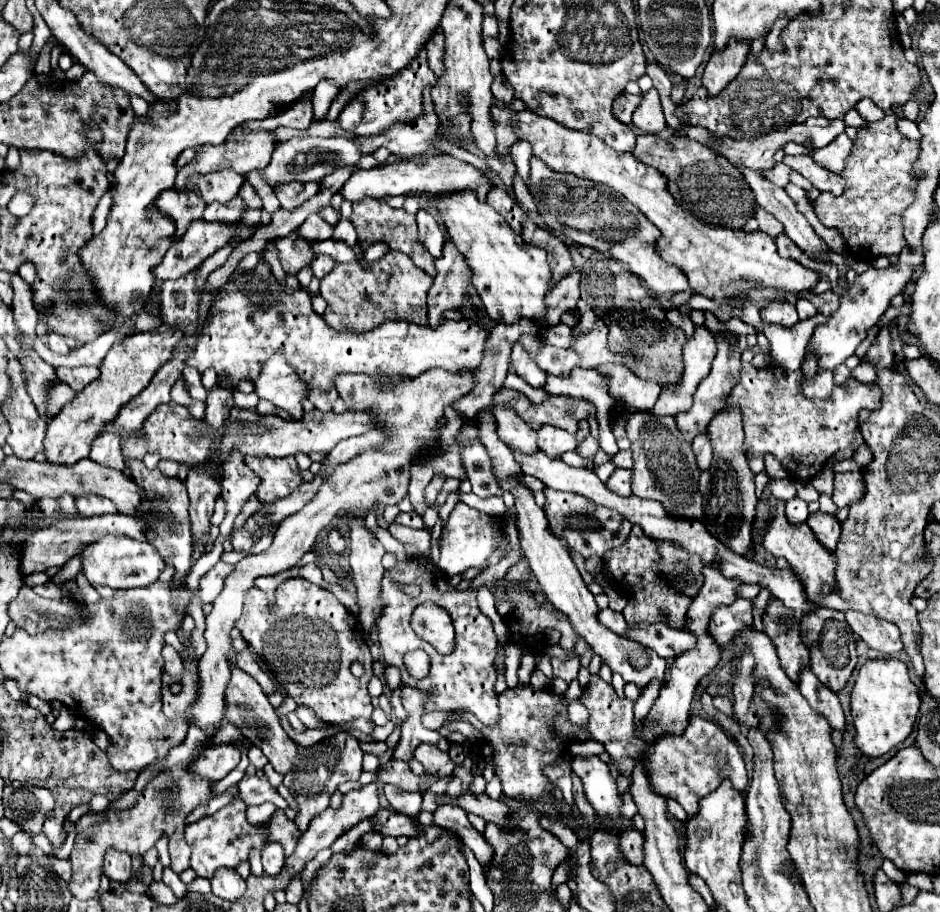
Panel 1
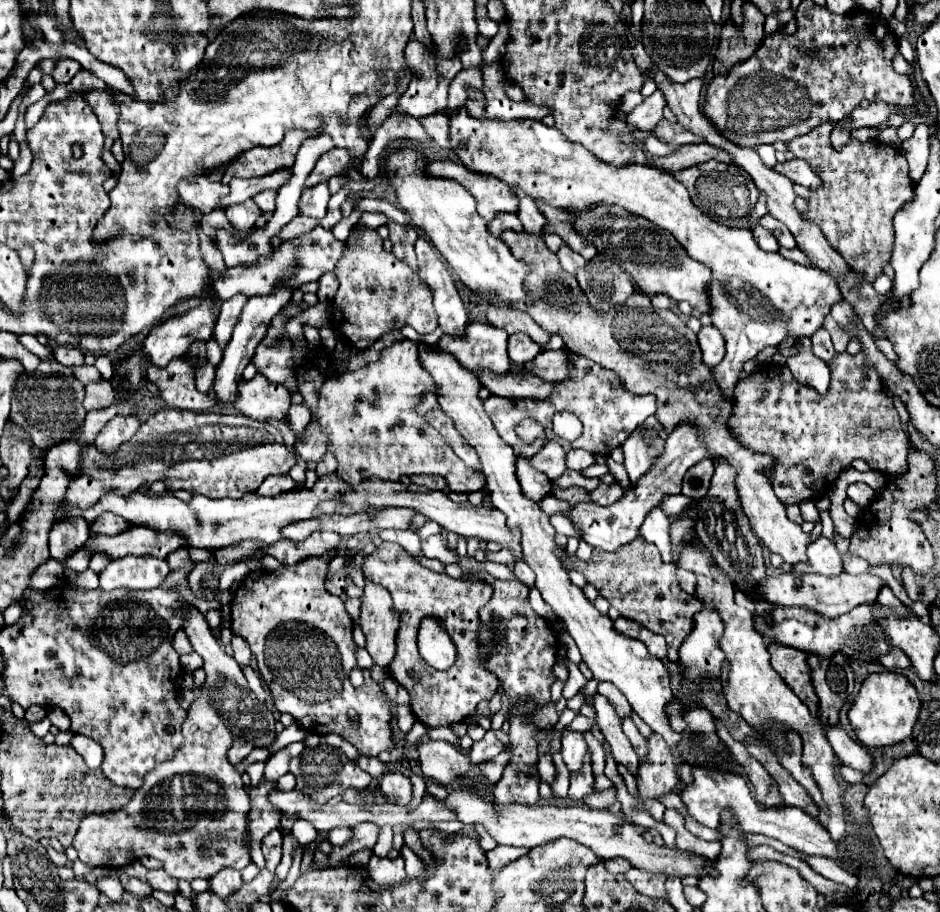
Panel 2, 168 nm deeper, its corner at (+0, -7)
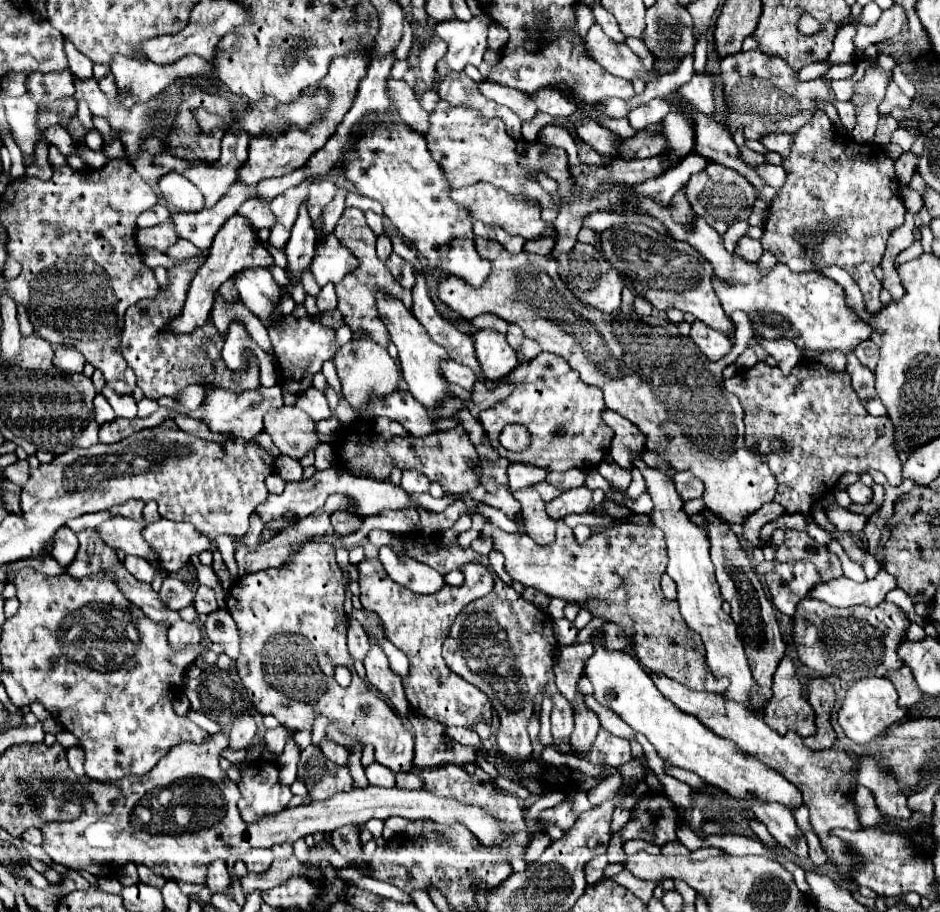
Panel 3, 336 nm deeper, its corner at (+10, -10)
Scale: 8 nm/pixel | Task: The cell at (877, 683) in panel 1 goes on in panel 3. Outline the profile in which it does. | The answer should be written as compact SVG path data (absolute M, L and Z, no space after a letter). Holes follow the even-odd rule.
M870 677L862 679L848 687L846 697L842 701L842 707L838 711L838 723L844 729L846 737L854 743L872 743L876 737L886 733L886 727L892 723L902 723L908 717L908 711L898 707L898 693L890 679L886 677Z

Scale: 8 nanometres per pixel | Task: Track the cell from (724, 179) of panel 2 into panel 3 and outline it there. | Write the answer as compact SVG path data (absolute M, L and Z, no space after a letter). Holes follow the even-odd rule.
M710 163L704 171L692 175L690 181L686 183L686 195L694 213L702 217L706 223L710 223L710 227L716 229L720 235L726 233L726 229L732 223L746 221L756 201L754 185L746 177L742 177L738 171L718 165L718 163Z

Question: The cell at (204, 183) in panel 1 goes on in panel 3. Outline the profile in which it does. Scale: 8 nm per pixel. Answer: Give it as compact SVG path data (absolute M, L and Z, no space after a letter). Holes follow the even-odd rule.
M168 173L160 179L162 197L178 211L200 211L204 209L202 193L186 177L178 173Z

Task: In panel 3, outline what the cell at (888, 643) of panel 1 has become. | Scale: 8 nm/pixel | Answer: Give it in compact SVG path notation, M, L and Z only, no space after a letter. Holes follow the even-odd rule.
M904 665L902 669L892 671L892 673L888 675L888 679L894 683L894 687L896 687L898 695L900 695L898 705L904 707L904 709L912 709L912 707L916 707L916 703L922 699L922 691L918 689L916 679L914 679L910 667Z

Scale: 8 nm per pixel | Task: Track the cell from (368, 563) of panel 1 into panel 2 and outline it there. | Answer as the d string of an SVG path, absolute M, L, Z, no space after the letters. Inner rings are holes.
M366 580L360 602L360 626L368 640L366 650L378 666L386 668L396 654L394 638L396 628L400 626L400 614L392 604L390 592L382 584L376 584L372 580Z

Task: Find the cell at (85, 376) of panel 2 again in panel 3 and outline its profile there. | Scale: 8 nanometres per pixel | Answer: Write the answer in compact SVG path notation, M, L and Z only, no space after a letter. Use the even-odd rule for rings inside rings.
M104 387L102 391L108 399L108 403L112 405L116 417L122 417L122 419L134 419L136 417L136 403L132 397L120 397L120 395L114 395L108 387Z

